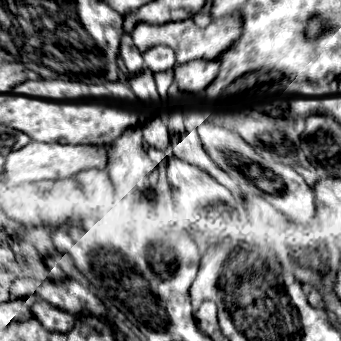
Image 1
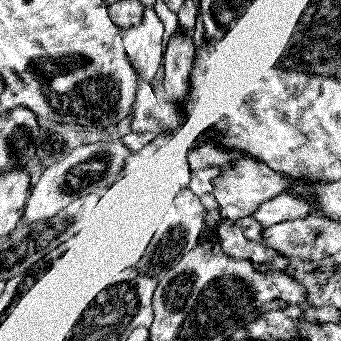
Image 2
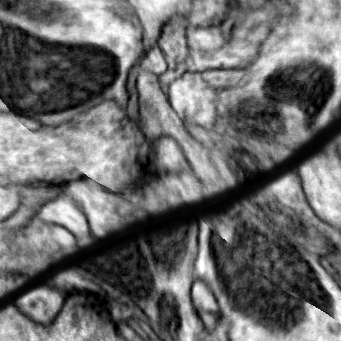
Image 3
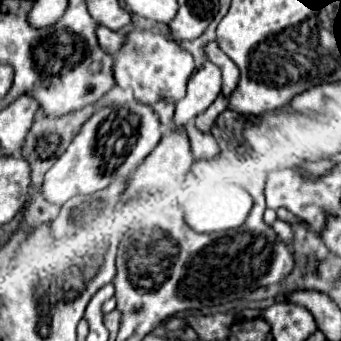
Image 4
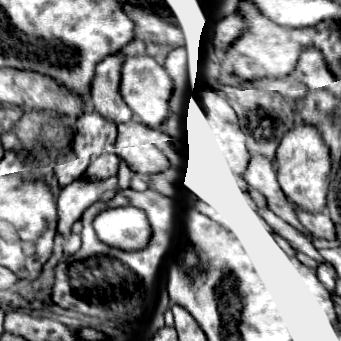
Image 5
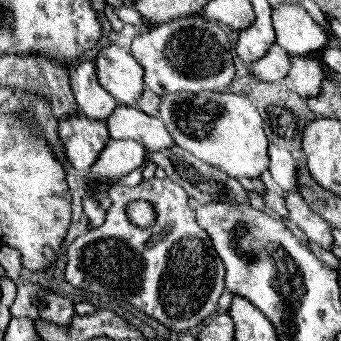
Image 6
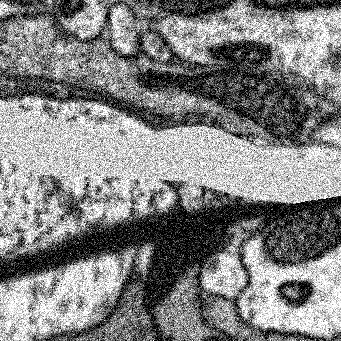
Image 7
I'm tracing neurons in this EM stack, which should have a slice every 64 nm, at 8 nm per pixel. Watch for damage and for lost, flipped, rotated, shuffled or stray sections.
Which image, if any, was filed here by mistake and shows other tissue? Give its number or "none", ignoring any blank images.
7

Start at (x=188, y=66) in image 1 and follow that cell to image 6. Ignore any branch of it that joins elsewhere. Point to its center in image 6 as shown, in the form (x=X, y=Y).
(x=252, y=43)

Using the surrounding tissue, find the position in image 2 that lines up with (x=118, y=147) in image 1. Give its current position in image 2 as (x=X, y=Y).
(x=268, y=178)

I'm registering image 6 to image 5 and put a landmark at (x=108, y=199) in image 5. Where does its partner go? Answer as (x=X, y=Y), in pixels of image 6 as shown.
(x=133, y=185)

